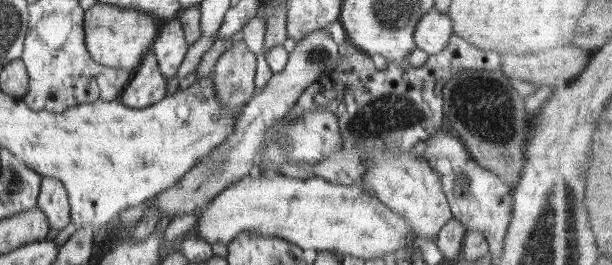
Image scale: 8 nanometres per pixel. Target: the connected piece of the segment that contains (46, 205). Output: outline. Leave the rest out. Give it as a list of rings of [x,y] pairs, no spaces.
[[[42,177],[41,190],[37,197],[37,207],[49,220],[50,228],[57,228],[59,233],[71,224],[71,208],[68,203],[68,194],[61,180]]]

